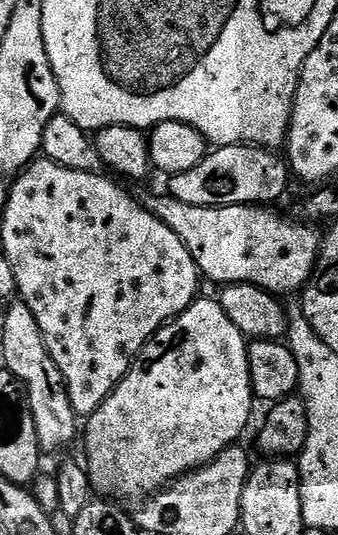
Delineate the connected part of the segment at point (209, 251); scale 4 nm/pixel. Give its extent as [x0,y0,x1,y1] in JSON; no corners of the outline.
[143,194,322,297]

